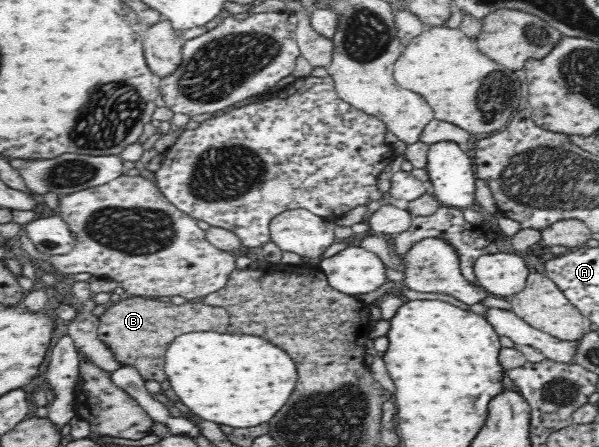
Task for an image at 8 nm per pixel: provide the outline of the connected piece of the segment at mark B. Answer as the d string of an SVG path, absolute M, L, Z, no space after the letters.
M132 296L114 302L99 316L97 335L122 366L138 369L144 381L153 379L160 383L167 378L164 363L170 342L179 335L196 331L226 333L229 323L229 315L223 307L191 301L175 305L157 298Z

